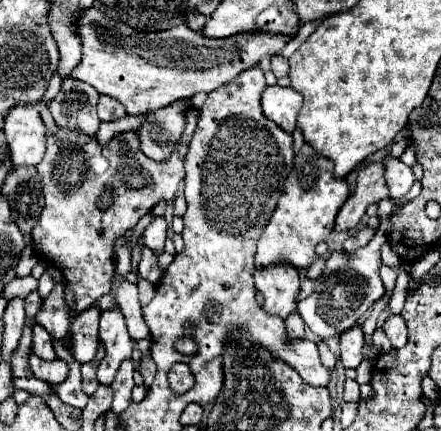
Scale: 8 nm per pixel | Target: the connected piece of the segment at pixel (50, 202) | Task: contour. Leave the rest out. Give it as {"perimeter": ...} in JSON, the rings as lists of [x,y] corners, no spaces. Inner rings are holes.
{"perimeter":[[[191,108],[185,113],[187,131],[167,161],[151,161],[139,149],[139,135],[135,131],[123,131],[107,145],[101,145],[97,137],[87,137],[85,133],[71,133],[71,129],[55,129],[55,133],[51,133],[47,129],[47,151],[43,161],[37,165],[45,207],[31,237],[37,257],[57,267],[75,293],[75,309],[69,311],[71,321],[75,321],[75,317],[95,301],[95,297],[111,291],[115,271],[113,243],[117,237],[133,229],[135,223],[161,199],[169,201],[175,195],[185,177],[183,159],[197,117],[199,109]],[[107,189],[115,193],[115,201],[107,209],[99,209],[97,201],[107,193]]]}

